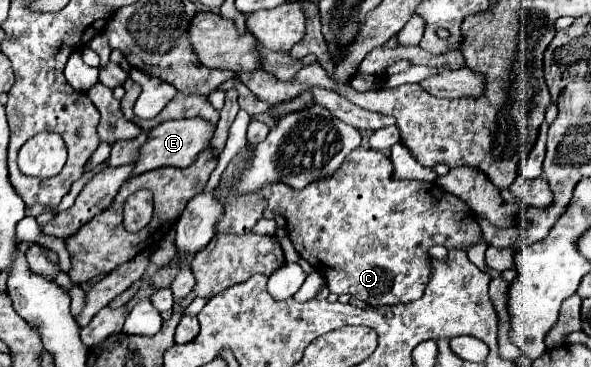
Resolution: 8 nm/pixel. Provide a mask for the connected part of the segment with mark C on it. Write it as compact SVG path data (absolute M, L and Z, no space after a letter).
M362 147L346 159L342 173L314 181L300 191L290 189L288 185L270 185L270 189L262 189L262 193L250 193L250 197L226 201L226 213L218 223L218 233L250 233L262 219L264 211L280 213L286 219L286 231L294 249L314 265L316 271L324 271L330 293L348 293L368 305L410 303L422 297L430 281L430 247L442 245L446 249L468 251L482 241L482 229L472 209L460 197L442 191L436 183L396 179L392 163L382 151L366 151Z

